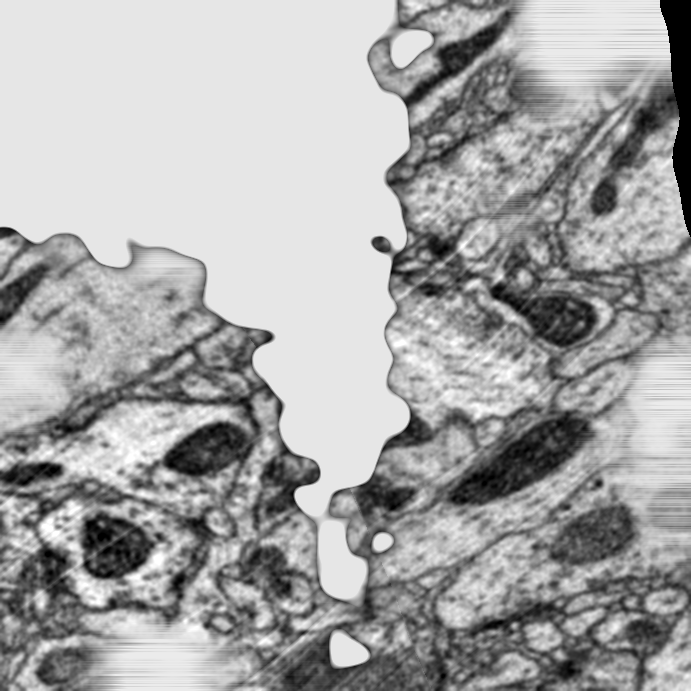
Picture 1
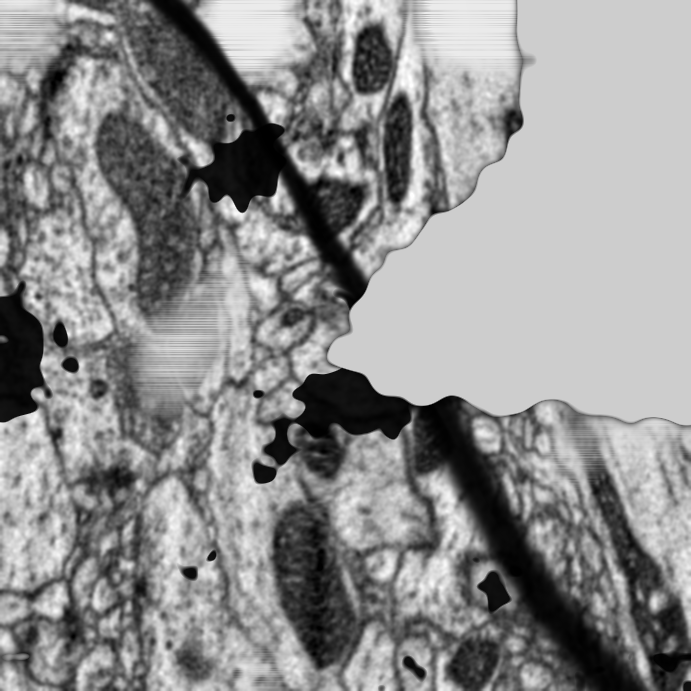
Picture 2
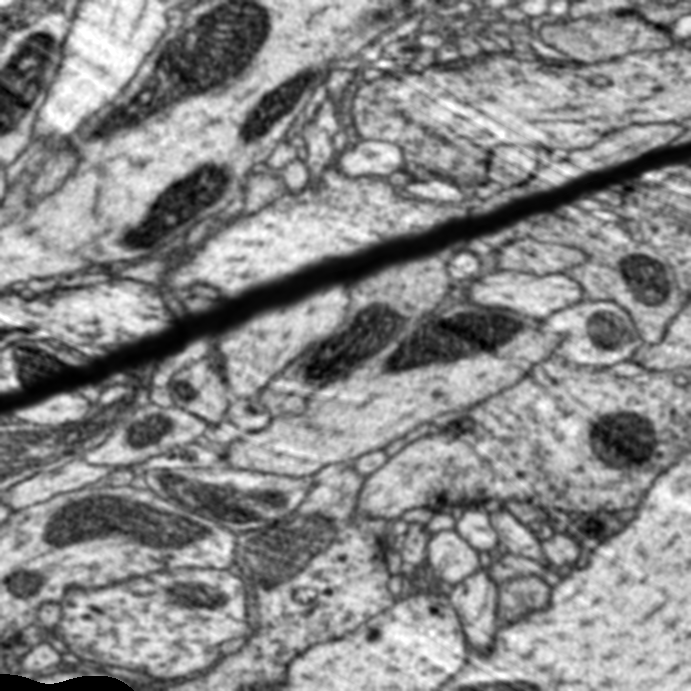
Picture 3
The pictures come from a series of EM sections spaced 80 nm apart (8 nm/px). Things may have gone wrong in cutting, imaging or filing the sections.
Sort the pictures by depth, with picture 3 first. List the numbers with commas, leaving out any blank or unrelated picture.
3, 2, 1

